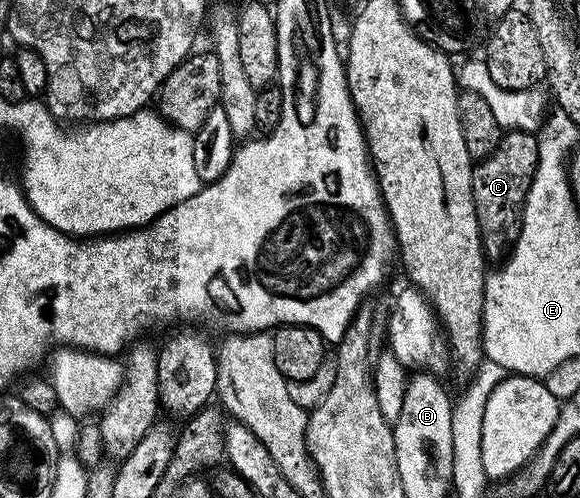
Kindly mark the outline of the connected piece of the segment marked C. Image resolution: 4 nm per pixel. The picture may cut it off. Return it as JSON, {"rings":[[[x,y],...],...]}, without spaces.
{"rings":[[[511,129],[503,132],[498,146],[474,165],[472,187],[482,251],[491,262],[501,263],[519,244],[522,205],[538,166],[538,139],[533,132]]]}

